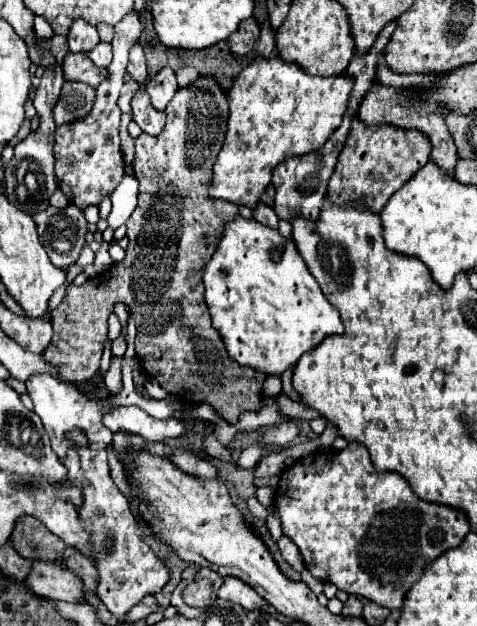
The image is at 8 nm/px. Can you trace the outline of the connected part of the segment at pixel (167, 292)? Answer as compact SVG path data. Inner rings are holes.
M198 78L192 86L180 88L172 102L166 108L166 128L158 136L142 134L136 138L136 156L134 156L134 176L140 182L138 208L126 222L130 246L126 250L126 258L106 272L90 278L86 284L76 286L70 284L66 298L52 312L50 322L54 328L54 336L50 346L44 350L44 358L58 366L62 376L70 382L86 382L100 366L106 334L108 334L108 316L114 312L114 304L122 302L128 306L130 316L136 322L136 342L140 342L138 360L142 360L142 370L154 376L160 386L178 396L186 398L196 394L196 402L206 402L214 410L222 414L222 418L230 424L236 424L238 416L246 410L258 410L264 402L260 390L266 380L266 374L254 372L252 368L242 368L232 362L226 354L222 336L214 330L208 314L208 306L204 302L204 284L202 270L206 262L212 258L218 248L218 238L222 238L222 230L228 222L232 222L238 214L238 206L232 202L212 202L208 198L212 164L218 156L218 150L224 144L226 136L226 118L228 118L228 98L218 86L214 78ZM144 204L160 204L160 210L144 208ZM186 320L196 320L196 348L192 342L192 326Z

